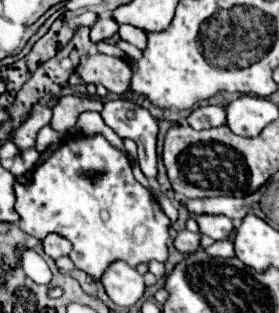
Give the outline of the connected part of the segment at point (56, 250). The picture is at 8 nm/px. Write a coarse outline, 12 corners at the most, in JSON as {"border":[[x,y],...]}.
{"border":[[48,235],[44,243],[52,259],[72,251],[70,241],[64,237]]}

